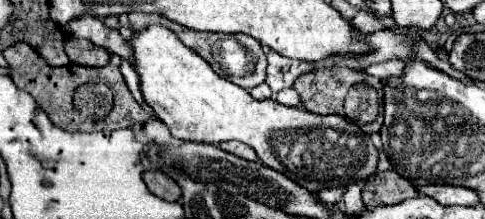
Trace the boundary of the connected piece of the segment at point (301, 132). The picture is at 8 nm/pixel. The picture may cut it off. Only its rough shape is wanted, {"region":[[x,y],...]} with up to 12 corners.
{"region":[[163,27],[129,39],[183,141],[241,141],[309,191],[377,171],[355,123],[219,77]]}

